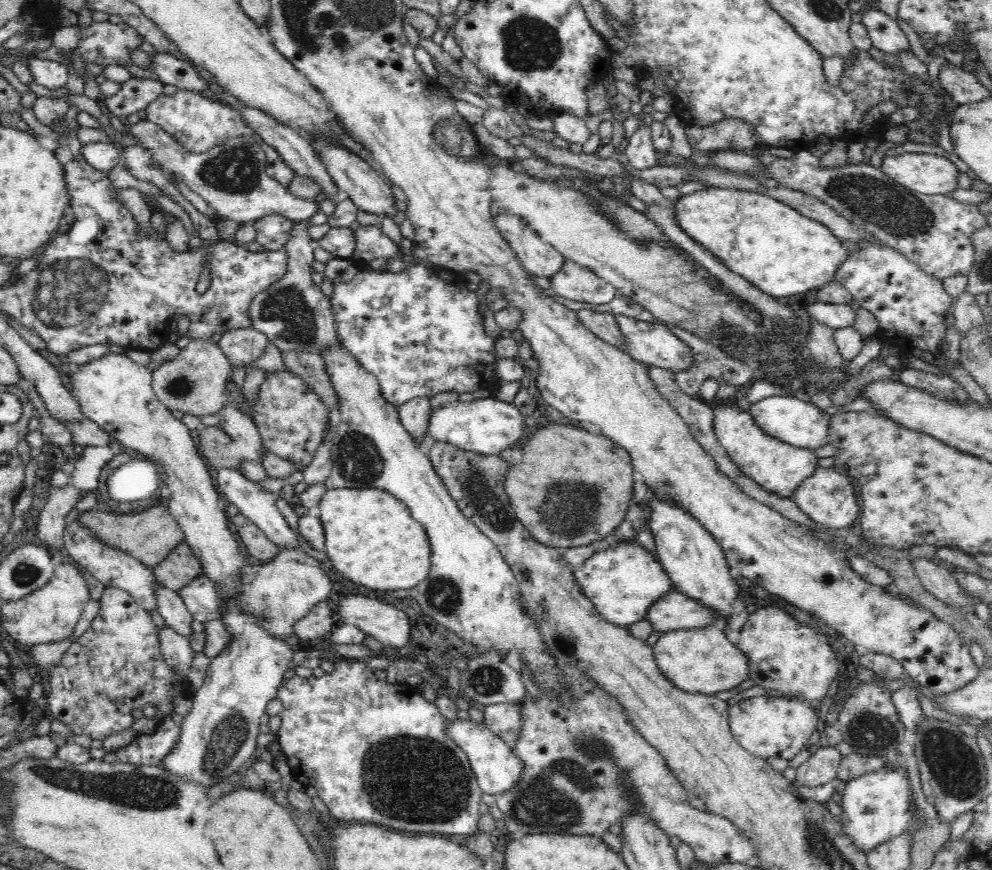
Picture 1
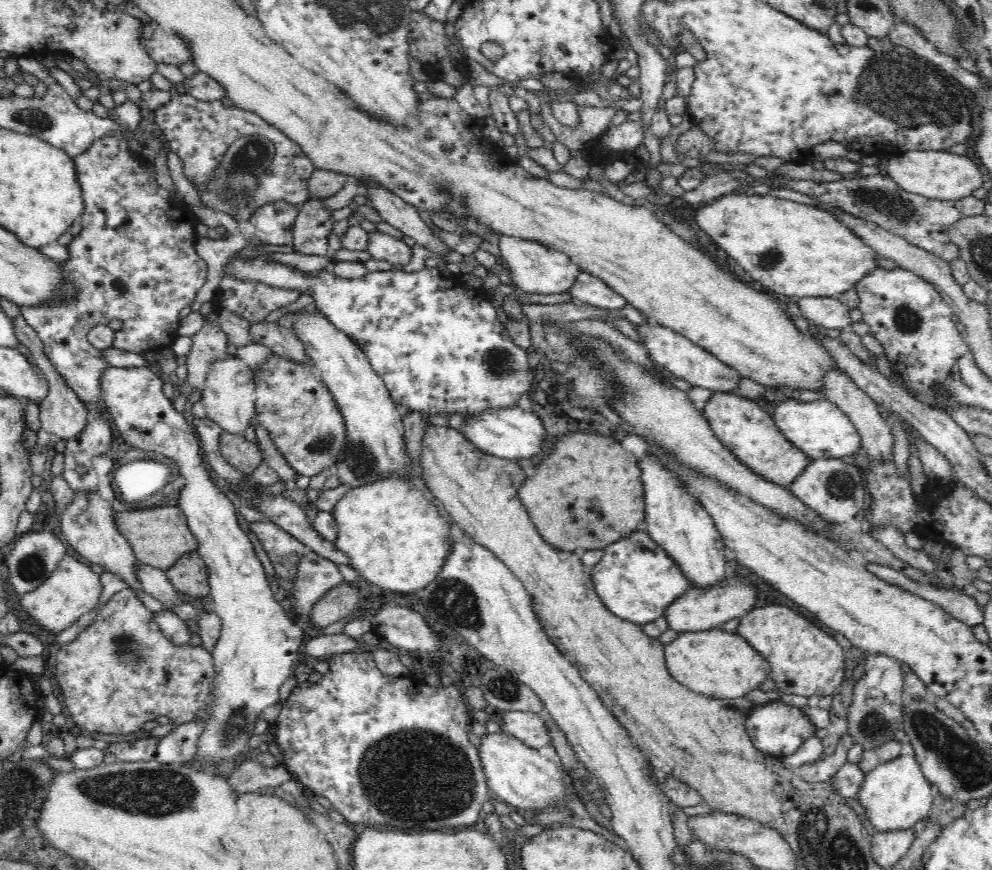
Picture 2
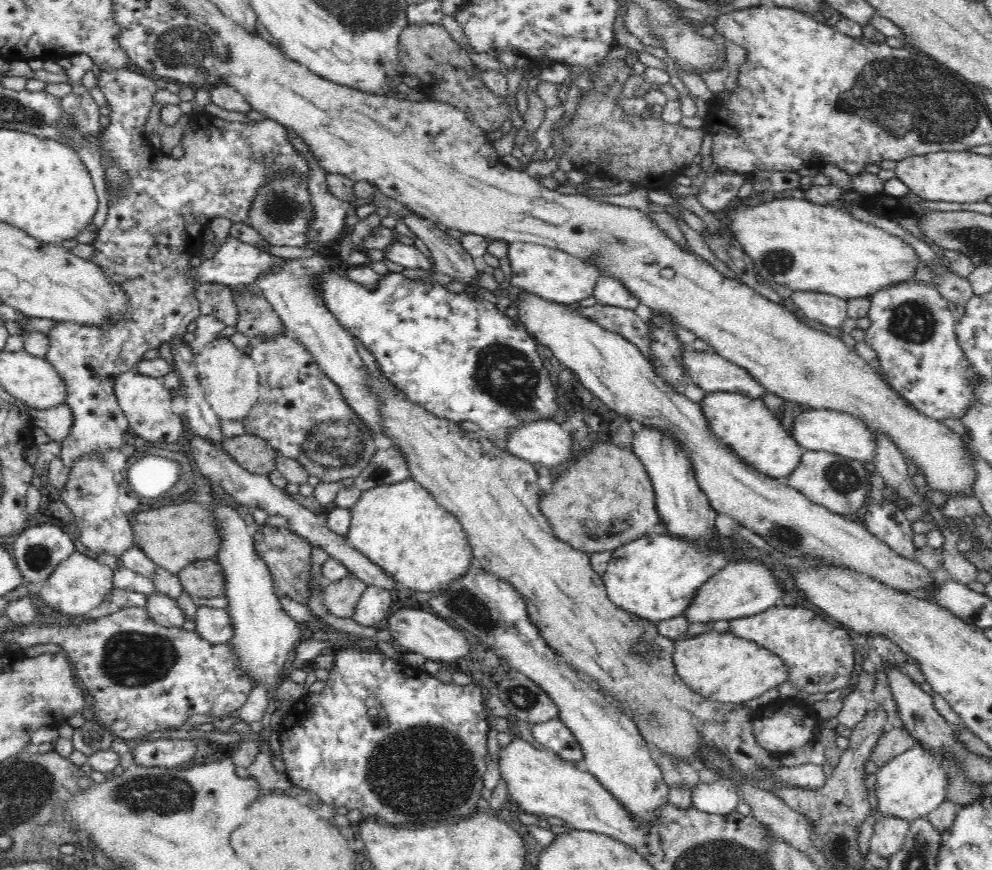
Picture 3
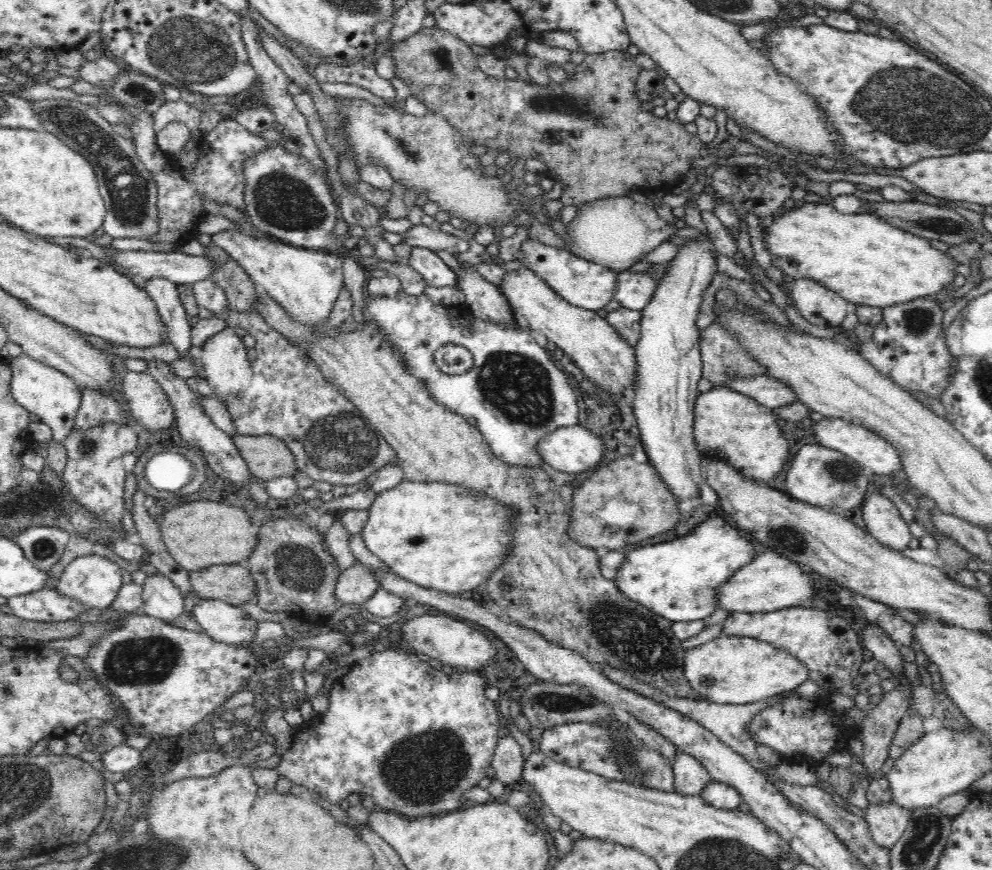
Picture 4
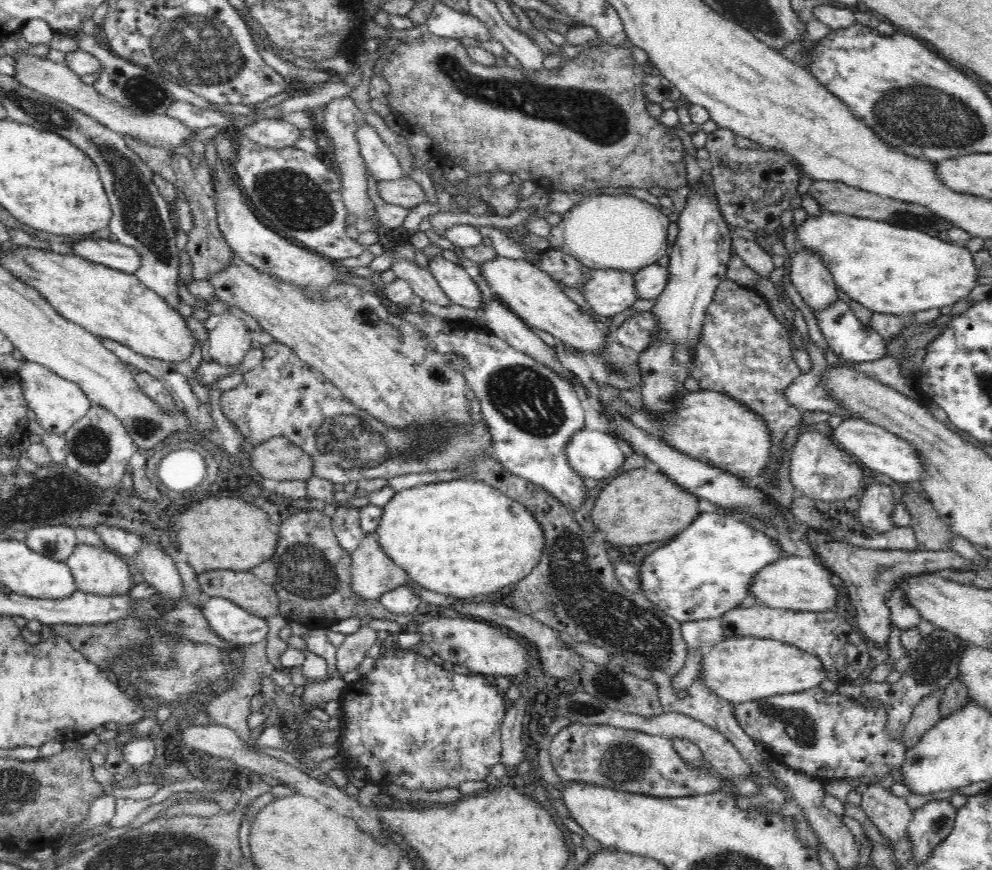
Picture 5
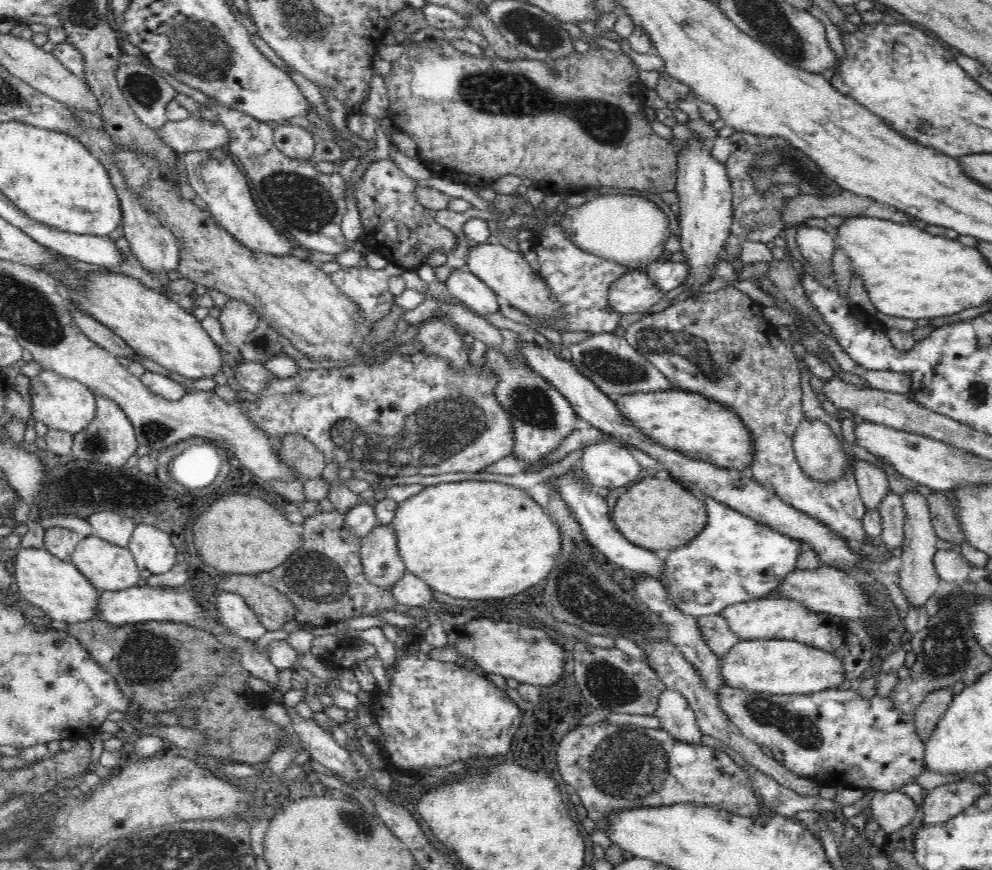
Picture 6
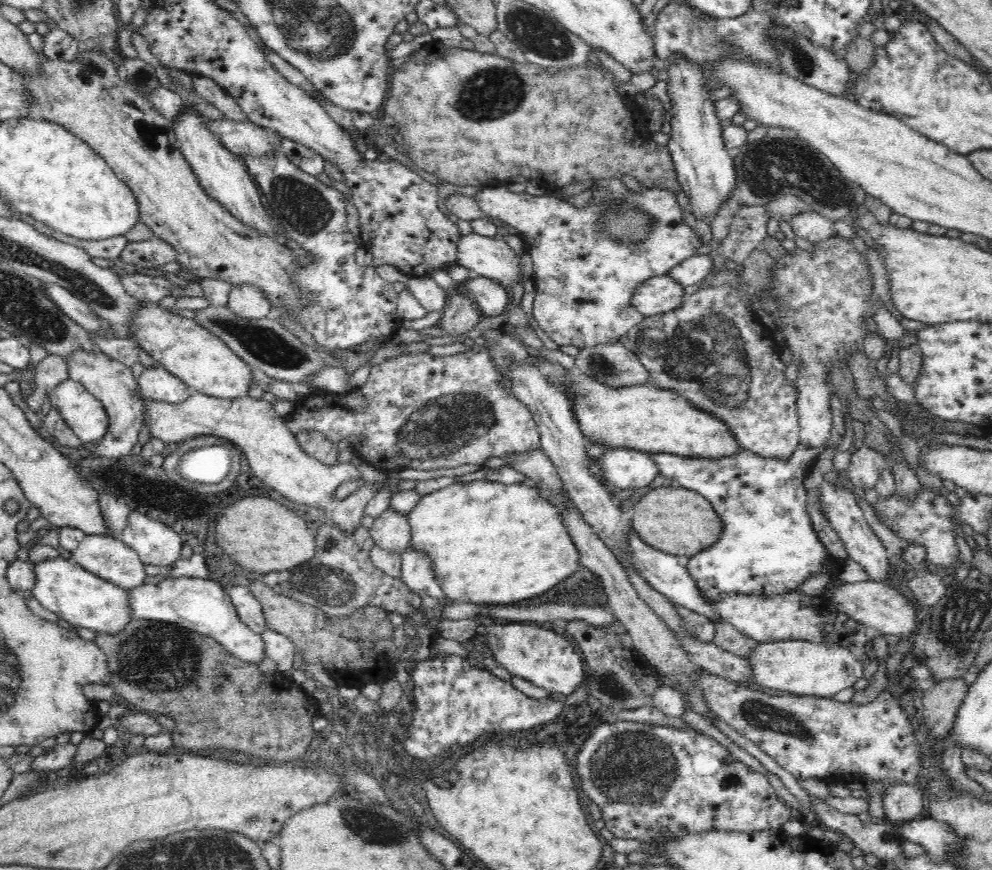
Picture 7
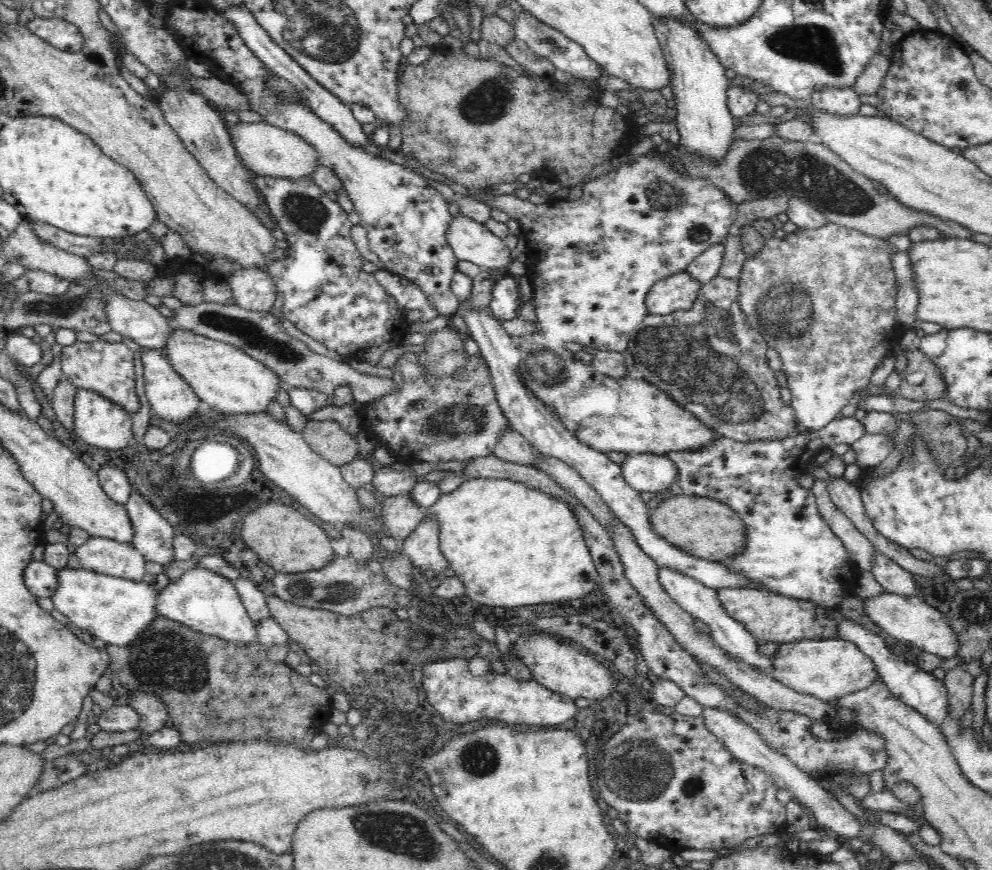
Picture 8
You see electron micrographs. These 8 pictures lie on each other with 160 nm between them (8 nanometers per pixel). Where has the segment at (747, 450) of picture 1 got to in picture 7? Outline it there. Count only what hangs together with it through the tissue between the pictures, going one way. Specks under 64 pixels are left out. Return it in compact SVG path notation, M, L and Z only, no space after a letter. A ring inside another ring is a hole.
M558 364L553 365L554 370L545 378L563 393L569 388L564 394L574 407L587 444L700 458L734 456L739 450L737 439L722 420L694 407L675 391L660 388L655 384L612 388L574 369L568 371Z

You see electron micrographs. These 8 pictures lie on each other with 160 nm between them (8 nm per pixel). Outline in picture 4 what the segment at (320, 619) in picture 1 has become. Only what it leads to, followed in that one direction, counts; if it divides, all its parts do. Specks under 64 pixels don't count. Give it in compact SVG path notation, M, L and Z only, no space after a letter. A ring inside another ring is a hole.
M357 561L340 573L335 584L335 595L342 604L361 605L378 589L379 584L371 569Z

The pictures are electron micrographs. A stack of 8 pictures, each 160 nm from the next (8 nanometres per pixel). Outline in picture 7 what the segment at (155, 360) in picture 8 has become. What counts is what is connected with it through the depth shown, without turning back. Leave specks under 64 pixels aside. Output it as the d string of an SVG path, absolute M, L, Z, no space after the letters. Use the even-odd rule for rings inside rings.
M160 364L146 368L138 378L138 385L146 398L158 402L182 403L191 395L187 385L168 373Z

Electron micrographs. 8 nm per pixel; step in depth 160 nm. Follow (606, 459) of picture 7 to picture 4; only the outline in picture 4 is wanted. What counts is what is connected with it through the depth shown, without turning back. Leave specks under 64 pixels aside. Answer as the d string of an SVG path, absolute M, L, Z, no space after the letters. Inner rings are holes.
M576 425L550 432L535 450L553 472L576 474L601 465L606 447L601 438Z

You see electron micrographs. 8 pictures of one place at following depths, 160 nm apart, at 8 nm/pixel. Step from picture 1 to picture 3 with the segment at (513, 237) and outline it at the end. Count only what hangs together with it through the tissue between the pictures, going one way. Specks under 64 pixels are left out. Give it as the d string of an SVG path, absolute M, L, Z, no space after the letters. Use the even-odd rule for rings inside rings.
M529 242L508 243L507 258L512 268L511 285L544 300L570 304L593 295L601 272L595 265L567 252Z

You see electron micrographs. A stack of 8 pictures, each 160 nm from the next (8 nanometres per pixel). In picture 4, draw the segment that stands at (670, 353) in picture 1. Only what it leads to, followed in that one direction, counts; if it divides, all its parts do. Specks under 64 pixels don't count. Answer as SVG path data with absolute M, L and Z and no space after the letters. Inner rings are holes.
M754 375L752 378L736 378L729 386L732 391L740 392L756 400L760 405L773 410L798 401L794 391L768 375Z

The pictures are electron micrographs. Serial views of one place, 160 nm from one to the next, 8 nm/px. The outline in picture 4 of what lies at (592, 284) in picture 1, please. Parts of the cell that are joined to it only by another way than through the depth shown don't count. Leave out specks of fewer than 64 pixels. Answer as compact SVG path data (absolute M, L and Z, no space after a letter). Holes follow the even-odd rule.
M620 271L616 275L615 298L621 306L640 310L652 300L658 282L647 272Z

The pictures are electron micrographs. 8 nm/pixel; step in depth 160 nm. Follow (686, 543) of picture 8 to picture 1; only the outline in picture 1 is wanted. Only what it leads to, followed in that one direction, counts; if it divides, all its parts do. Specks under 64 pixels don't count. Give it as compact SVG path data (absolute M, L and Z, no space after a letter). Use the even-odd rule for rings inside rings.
M546 424L535 430L528 437L526 442L522 442L522 462L509 466L508 472L504 477L504 490L510 500L510 505L516 513L518 520L525 526L525 529L536 539L538 542L549 546L550 548L567 549L572 547L579 547L584 545L594 545L597 540L604 538L609 532L616 530L620 524L623 523L626 511L633 498L633 481L632 481L632 459L627 450L624 450L619 444L616 444L608 437L598 434L594 429L581 429L574 428L570 424Z

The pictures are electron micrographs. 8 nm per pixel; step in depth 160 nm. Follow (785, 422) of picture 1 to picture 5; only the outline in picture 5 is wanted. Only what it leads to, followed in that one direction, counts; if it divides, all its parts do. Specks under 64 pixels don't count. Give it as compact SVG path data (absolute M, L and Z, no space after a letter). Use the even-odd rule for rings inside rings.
M844 419L840 426L833 429L831 438L840 445L840 448L853 455L861 466L874 470L882 477L891 478L897 481L897 484L904 484L910 480L921 482L923 462L919 452L913 444L896 437L884 428L876 427L864 420Z

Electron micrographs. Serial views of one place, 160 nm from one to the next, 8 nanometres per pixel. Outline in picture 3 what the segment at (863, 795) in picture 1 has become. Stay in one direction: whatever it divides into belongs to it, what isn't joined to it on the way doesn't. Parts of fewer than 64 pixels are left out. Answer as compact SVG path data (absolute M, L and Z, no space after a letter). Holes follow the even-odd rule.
M916 743L906 752L891 758L875 772L876 782L871 799L879 816L895 816L904 820L916 820L929 815L946 798L948 778L942 766L943 756L935 756Z

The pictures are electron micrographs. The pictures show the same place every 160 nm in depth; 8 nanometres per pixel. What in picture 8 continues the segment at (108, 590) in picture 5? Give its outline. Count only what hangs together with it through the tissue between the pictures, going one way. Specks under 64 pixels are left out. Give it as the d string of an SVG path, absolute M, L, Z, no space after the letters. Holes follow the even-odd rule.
M91 536L75 548L83 569L126 580L142 581L147 561L130 543Z

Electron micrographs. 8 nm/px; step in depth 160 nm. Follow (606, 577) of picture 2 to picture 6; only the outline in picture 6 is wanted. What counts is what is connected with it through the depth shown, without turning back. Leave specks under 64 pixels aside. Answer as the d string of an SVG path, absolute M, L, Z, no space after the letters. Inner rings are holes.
M708 495L704 502L708 515L706 526L690 542L674 547L664 554L663 571L659 581L674 606L684 614L699 617L721 614L724 608L731 604L762 599L770 592L776 593L775 588L783 583L788 573L796 569L796 560L802 553L800 545L803 542L776 532L767 524L760 524L757 520L732 510Z

